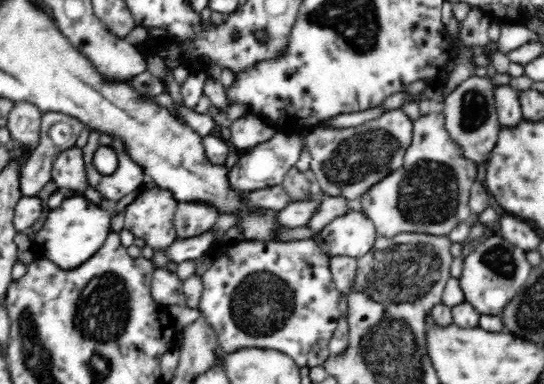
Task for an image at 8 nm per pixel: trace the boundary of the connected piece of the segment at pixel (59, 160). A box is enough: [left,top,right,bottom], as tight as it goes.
[52,146,90,193]

